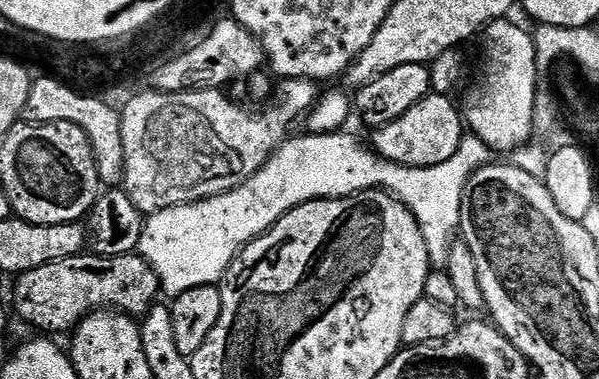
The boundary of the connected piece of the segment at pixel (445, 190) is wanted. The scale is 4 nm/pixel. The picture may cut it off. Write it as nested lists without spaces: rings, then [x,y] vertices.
[[[307,132],[304,133],[304,138],[288,137],[267,163],[237,188],[200,202],[187,202],[184,206],[165,208],[150,215],[144,221],[137,252],[157,272],[162,293],[174,296],[181,292],[189,292],[189,288],[222,283],[223,275],[227,273],[232,260],[239,255],[240,250],[254,238],[260,238],[267,230],[277,225],[281,216],[285,216],[293,208],[311,202],[315,198],[347,198],[350,194],[359,194],[363,190],[386,190],[388,194],[404,202],[409,212],[413,212],[421,228],[421,236],[425,236],[425,248],[429,248],[432,263],[446,263],[451,243],[460,229],[459,213],[467,182],[482,166],[492,161],[491,147],[486,146],[479,138],[464,136],[455,155],[445,160],[445,164],[429,168],[413,168],[383,158],[382,155],[375,153],[366,141],[358,142],[353,135],[347,133]]]

